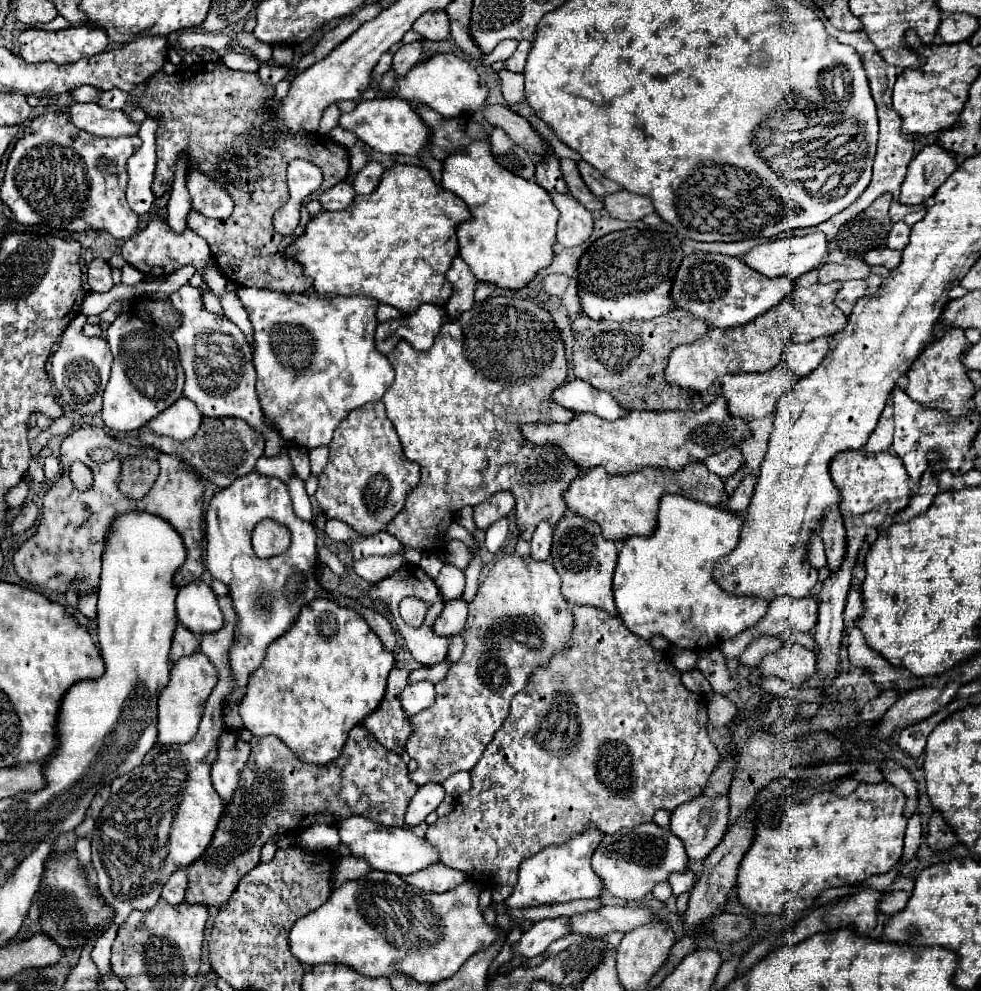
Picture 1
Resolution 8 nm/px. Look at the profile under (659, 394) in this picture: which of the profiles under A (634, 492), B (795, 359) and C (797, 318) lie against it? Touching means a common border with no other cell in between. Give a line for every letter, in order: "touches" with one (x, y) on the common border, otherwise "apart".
A: apart
B: apart
C: touches (667, 359)

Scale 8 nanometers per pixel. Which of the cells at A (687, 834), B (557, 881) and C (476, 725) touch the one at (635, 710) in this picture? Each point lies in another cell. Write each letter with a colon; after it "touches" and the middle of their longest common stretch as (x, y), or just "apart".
A: touches (686, 802)
B: touches (556, 844)
C: touches (524, 686)

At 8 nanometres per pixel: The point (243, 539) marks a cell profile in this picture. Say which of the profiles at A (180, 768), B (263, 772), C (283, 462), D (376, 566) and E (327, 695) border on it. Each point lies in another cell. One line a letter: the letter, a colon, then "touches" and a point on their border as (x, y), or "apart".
A: touches (231, 647)
B: apart
C: touches (268, 476)
D: apart
E: touches (270, 645)

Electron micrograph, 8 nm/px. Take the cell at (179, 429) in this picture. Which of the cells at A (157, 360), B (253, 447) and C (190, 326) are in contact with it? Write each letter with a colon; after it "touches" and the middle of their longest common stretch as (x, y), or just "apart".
A: touches (161, 411)
B: touches (171, 437)
C: touches (194, 403)

